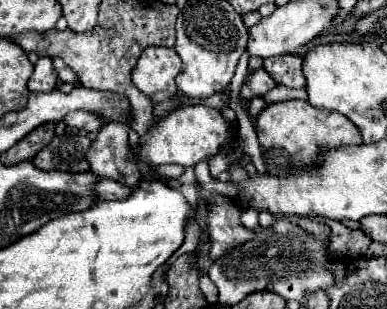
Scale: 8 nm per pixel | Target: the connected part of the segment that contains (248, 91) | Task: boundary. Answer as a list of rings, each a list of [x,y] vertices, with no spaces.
[[[259,68],[253,76],[249,76],[245,86],[241,88],[241,98],[249,100],[251,96],[265,96],[275,86],[277,86],[277,82],[271,78],[271,74],[265,68]]]

